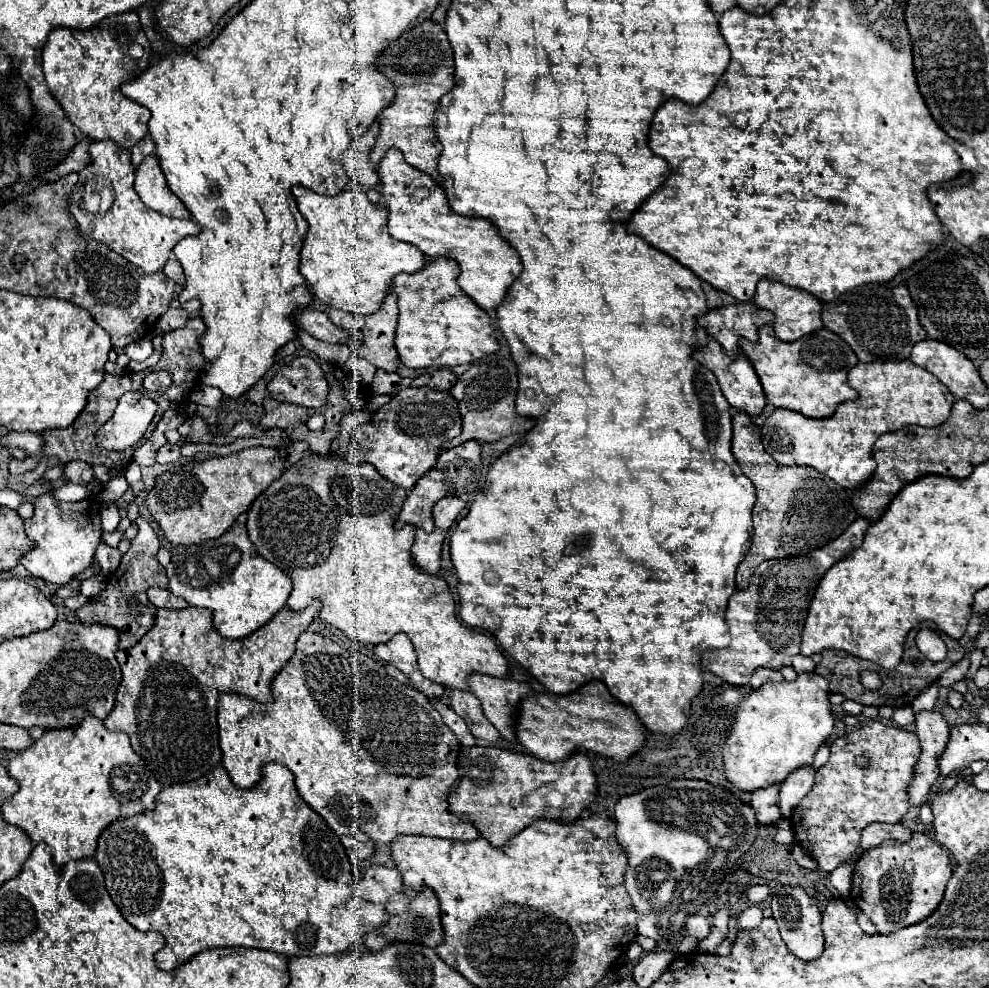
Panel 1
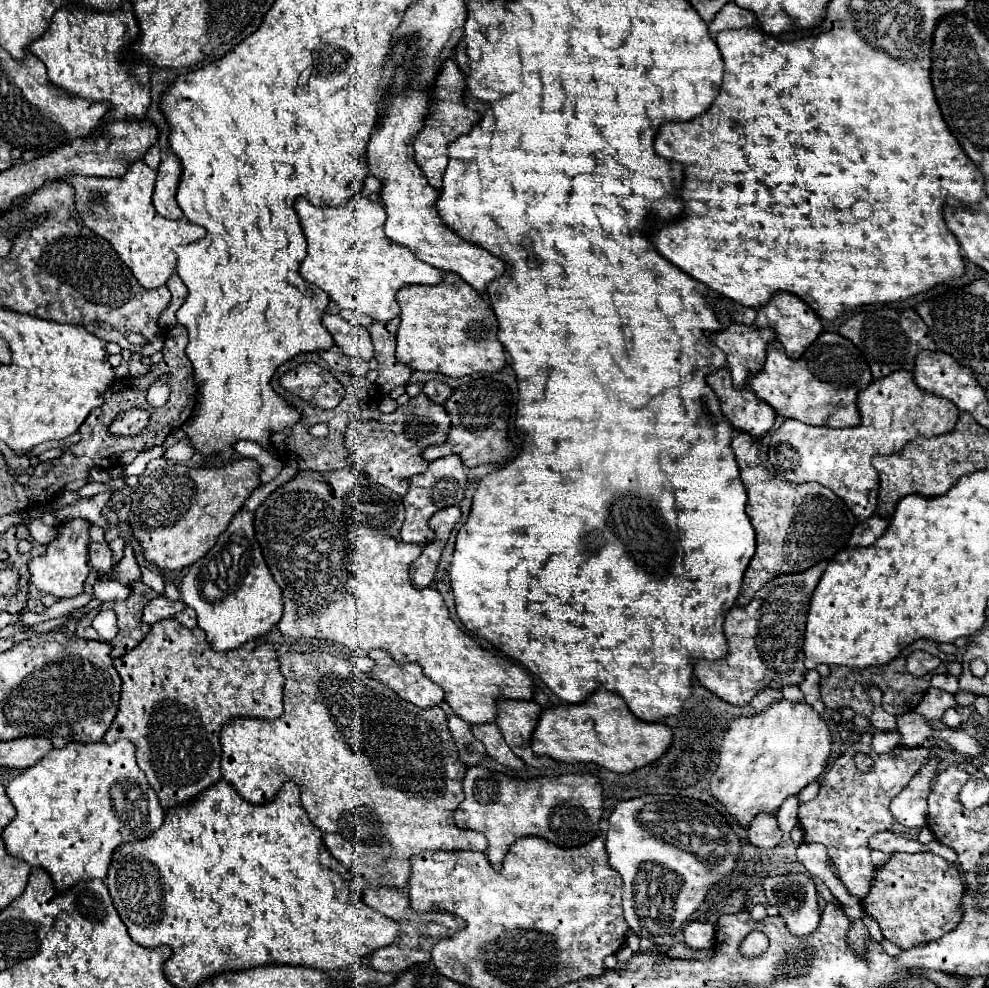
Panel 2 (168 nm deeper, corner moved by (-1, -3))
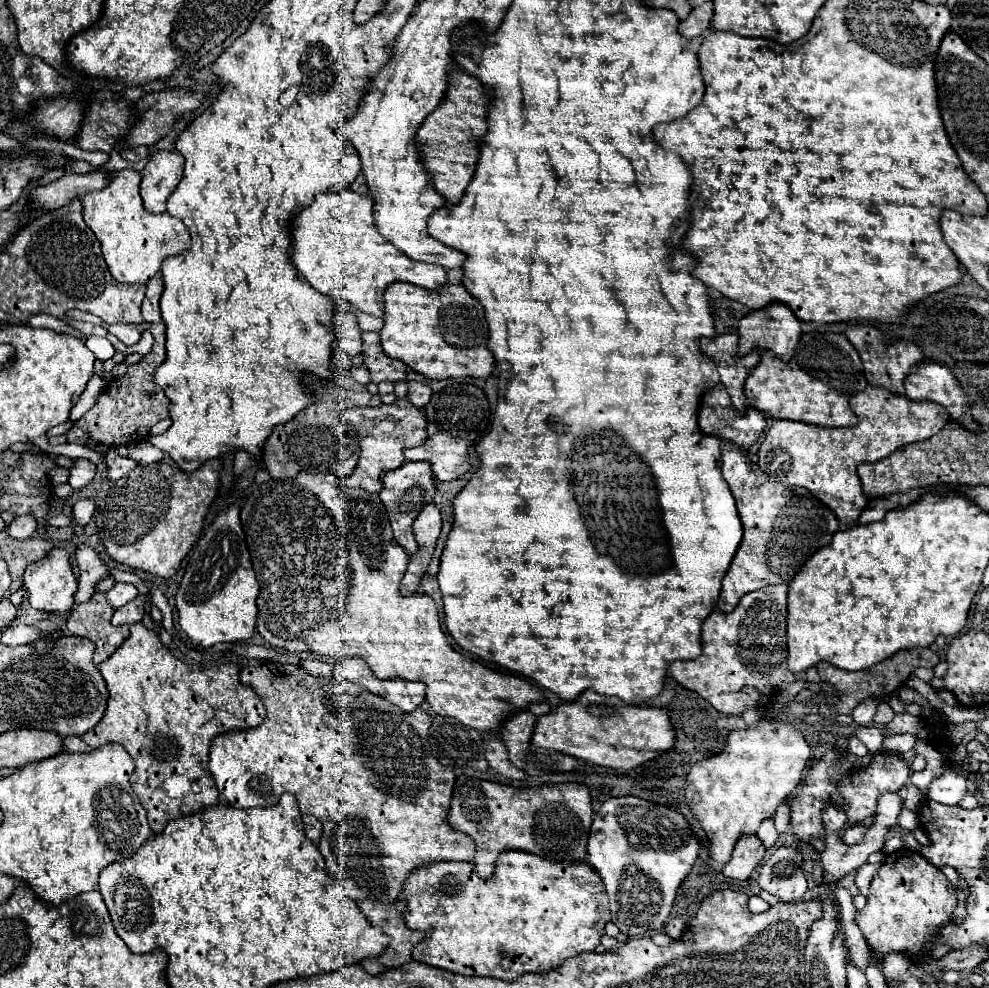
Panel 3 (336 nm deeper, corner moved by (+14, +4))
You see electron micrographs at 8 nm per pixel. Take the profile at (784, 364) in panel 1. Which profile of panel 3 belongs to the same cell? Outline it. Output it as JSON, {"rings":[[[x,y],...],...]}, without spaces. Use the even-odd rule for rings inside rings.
{"rings":[[[803,334],[791,362],[775,360],[775,366],[759,362],[745,380],[745,396],[751,408],[781,420],[799,420],[817,426],[855,426],[857,418],[849,408],[849,396],[867,386],[863,364],[853,344],[843,334]]]}

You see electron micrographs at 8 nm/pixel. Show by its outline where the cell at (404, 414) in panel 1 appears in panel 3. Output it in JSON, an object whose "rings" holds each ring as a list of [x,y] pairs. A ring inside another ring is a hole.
{"rings":[[[399,398],[393,404],[381,404],[375,408],[357,408],[347,410],[345,420],[351,430],[359,436],[359,462],[351,476],[343,480],[343,486],[351,488],[363,488],[369,492],[381,492],[383,490],[383,478],[389,470],[401,468],[405,464],[405,458],[401,454],[403,448],[419,446],[427,438],[427,420],[425,412],[421,408],[415,408],[407,398]]]}

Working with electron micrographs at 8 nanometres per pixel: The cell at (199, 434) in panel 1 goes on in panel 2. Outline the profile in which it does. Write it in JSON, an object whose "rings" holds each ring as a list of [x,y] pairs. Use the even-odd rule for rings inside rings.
{"rings":[[[186,437],[186,439],[182,439],[176,447],[170,447],[166,453],[164,453],[164,459],[168,459],[168,461],[178,461],[178,463],[186,463],[192,455],[194,455],[194,449],[192,449],[192,445],[188,443],[190,439]]]}

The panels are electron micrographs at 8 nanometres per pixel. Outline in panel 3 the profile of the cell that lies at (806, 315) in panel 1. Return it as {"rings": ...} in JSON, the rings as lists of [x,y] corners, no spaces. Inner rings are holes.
{"rings":[[[773,302],[761,310],[753,310],[753,312],[745,314],[739,320],[737,332],[739,332],[739,352],[741,354],[747,354],[751,348],[767,348],[783,362],[789,362],[789,358],[793,356],[793,350],[801,338],[801,320],[793,314],[793,310],[789,310],[789,306],[785,306],[781,302]]]}

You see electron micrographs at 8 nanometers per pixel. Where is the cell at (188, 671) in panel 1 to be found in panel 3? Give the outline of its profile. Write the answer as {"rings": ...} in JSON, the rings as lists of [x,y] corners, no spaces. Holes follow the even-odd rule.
{"rings":[[[143,622],[131,626],[129,638],[99,666],[101,676],[107,682],[109,700],[101,722],[91,728],[83,740],[97,748],[107,742],[119,742],[135,760],[135,770],[131,774],[131,786],[139,796],[143,808],[147,810],[149,826],[153,832],[163,830],[169,820],[189,816],[207,806],[219,802],[219,792],[215,780],[209,772],[209,742],[221,732],[253,728],[265,718],[265,706],[259,694],[241,684],[239,664],[227,662],[217,668],[197,668],[177,658],[159,638],[159,634],[147,628]]]}

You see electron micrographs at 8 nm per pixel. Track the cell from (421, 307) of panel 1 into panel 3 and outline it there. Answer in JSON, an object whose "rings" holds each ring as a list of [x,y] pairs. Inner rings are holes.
{"rings":[[[395,282],[385,290],[385,326],[379,332],[383,352],[405,362],[411,370],[431,380],[471,376],[487,378],[495,370],[495,358],[487,348],[487,322],[481,302],[463,284],[447,282],[437,292]]]}

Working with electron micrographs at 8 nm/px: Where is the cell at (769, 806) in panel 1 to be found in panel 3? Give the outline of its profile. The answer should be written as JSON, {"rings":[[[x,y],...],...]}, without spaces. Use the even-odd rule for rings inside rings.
{"rings":[[[745,834],[737,840],[731,860],[723,866],[723,874],[735,880],[747,880],[765,856],[765,846],[755,838],[755,834]]]}

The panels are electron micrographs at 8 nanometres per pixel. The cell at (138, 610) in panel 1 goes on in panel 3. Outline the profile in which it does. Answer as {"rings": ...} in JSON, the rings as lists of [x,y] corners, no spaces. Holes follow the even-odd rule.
{"rings":[[[91,598],[85,604],[77,604],[67,620],[67,630],[73,636],[89,638],[97,644],[93,662],[99,664],[107,660],[129,636],[129,626],[111,624],[113,610],[105,606],[91,606]]]}

